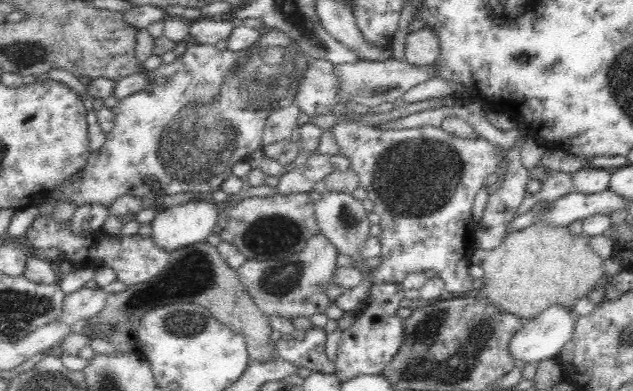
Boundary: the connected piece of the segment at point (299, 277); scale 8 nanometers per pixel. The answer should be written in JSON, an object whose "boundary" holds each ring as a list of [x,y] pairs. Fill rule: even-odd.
{"boundary":[[[320,232],[308,240],[306,249],[299,253],[292,253],[287,258],[279,260],[247,261],[236,270],[243,289],[250,295],[254,304],[270,319],[274,317],[292,320],[296,317],[310,319],[318,313],[326,314],[336,301],[330,300],[327,287],[332,285],[332,277],[337,269],[339,254]]]}

